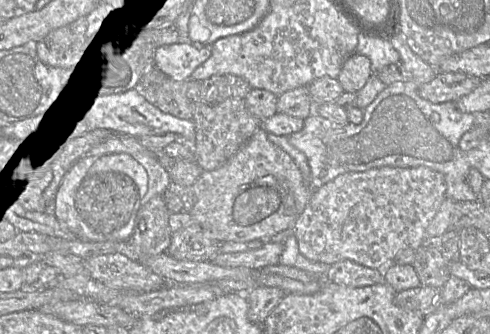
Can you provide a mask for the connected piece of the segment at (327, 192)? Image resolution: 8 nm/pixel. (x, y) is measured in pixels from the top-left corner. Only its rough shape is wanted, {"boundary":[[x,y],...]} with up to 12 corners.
{"boundary":[[424,166],[341,174],[296,219],[299,251],[382,269],[446,198]]}

